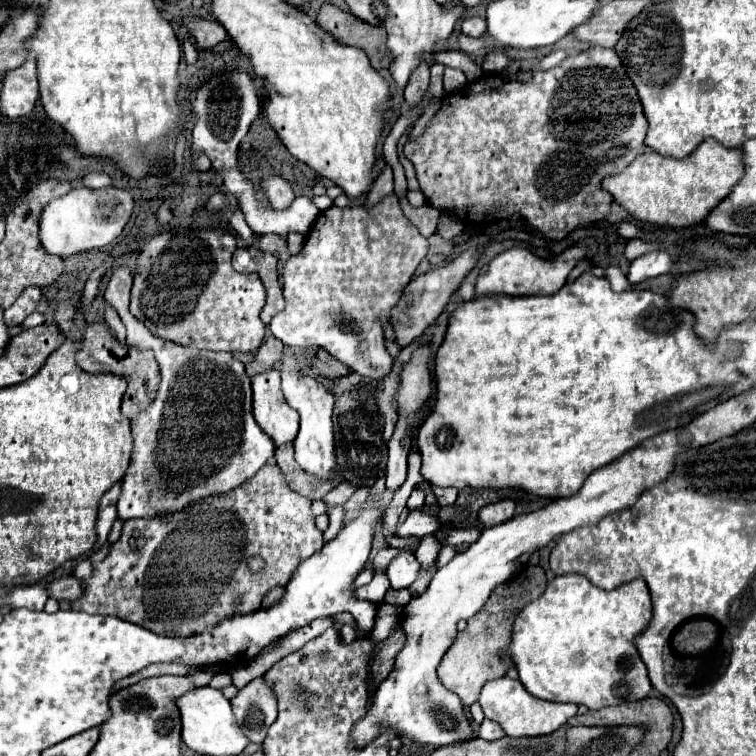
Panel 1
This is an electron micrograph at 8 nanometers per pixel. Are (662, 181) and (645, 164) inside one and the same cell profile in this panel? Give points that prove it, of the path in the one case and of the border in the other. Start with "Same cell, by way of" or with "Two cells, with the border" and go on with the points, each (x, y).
Same cell, by way of (650, 173)

